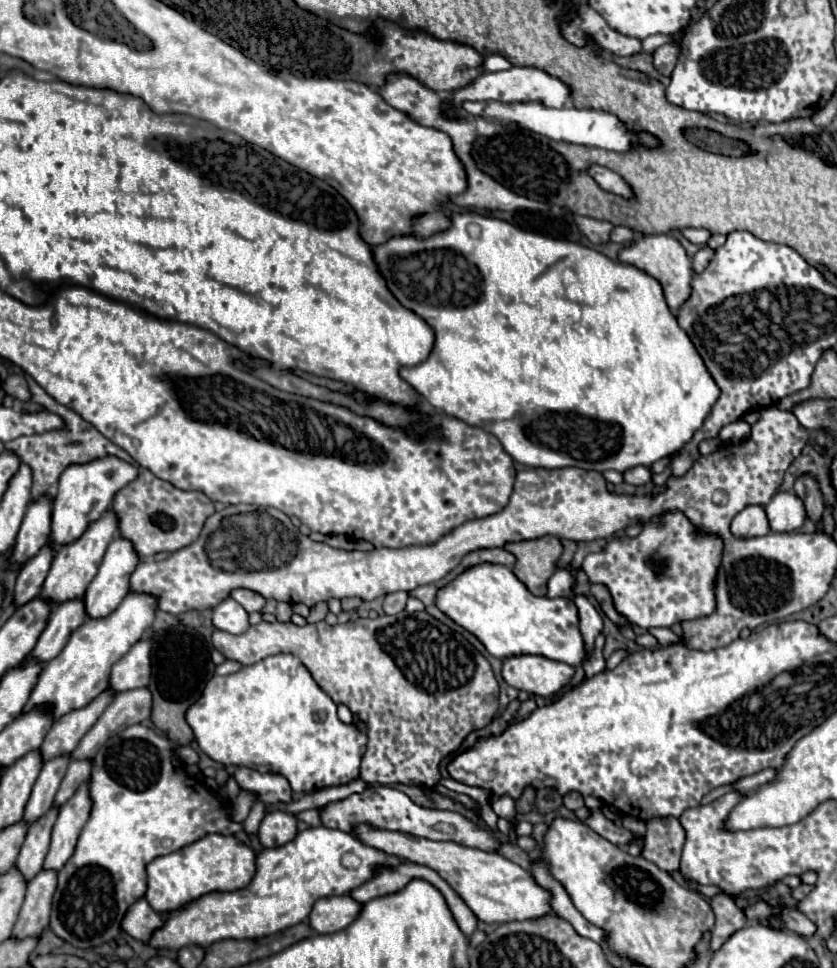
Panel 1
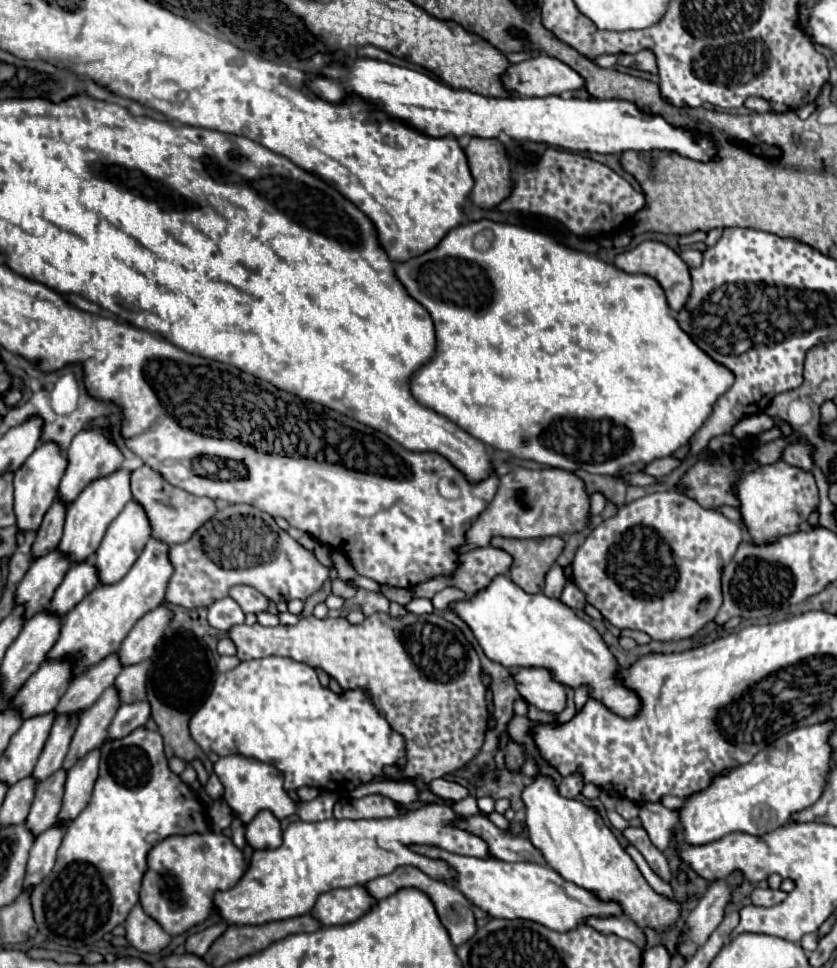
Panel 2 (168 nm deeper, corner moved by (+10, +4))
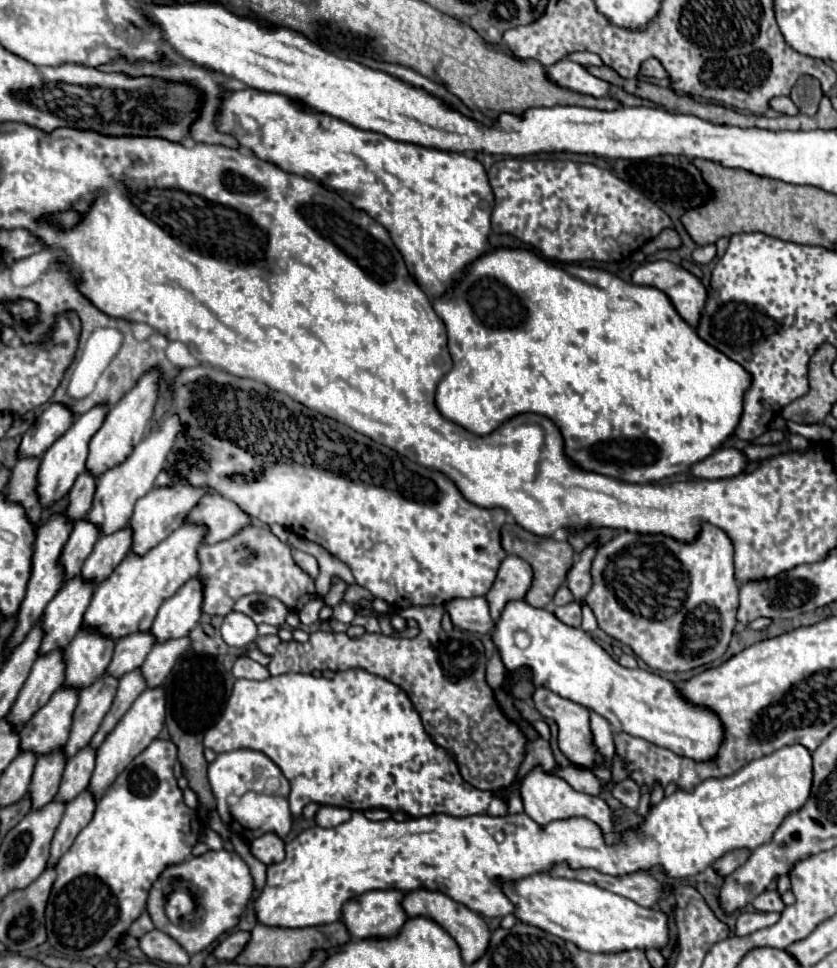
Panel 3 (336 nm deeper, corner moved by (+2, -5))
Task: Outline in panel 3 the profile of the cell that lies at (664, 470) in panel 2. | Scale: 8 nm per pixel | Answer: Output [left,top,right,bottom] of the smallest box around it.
[691,447,749,479]

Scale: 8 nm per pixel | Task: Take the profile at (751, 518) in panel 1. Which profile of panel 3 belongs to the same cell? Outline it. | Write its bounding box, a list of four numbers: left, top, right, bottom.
[585,523,739,673]

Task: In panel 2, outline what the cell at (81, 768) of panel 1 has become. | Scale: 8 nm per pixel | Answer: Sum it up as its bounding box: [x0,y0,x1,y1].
[63,688,119,770]

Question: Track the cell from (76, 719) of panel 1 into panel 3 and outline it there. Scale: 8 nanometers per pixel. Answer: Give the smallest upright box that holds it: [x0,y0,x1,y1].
[107,631,157,677]

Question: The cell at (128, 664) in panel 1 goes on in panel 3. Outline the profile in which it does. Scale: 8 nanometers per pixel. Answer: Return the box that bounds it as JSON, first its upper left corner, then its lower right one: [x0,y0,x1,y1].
[151,575,205,641]

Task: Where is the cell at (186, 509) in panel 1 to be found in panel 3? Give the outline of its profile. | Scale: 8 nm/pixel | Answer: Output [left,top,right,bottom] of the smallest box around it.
[187,493,251,543]

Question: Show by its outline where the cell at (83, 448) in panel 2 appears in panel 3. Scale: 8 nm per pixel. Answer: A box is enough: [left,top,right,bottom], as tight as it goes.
[87,369,161,475]

